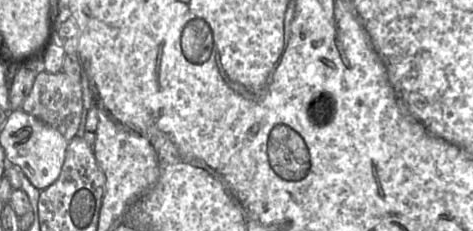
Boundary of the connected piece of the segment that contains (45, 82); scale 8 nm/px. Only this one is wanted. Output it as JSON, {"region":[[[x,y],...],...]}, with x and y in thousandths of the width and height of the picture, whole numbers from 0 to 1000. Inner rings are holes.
{"region":[[[85,299],[44,476],[121,558],[146,615],[165,571],[175,476],[171,342],[152,338],[133,307],[101,316]]]}

